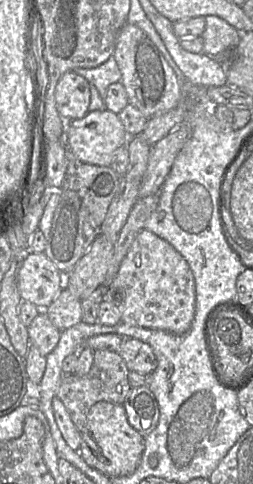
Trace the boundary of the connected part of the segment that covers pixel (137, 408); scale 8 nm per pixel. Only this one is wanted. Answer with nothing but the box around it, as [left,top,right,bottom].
[122,385,160,437]

